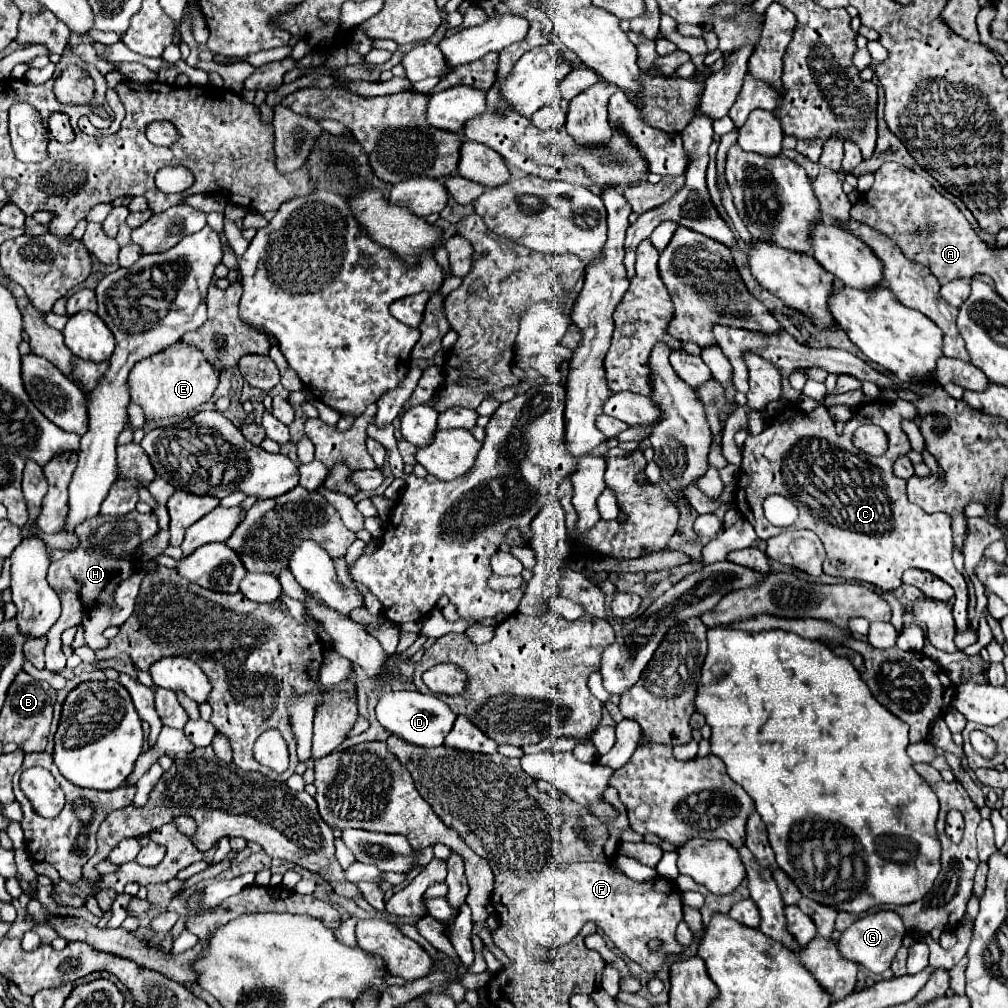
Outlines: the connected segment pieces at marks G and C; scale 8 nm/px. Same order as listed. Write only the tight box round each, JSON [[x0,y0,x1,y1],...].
[[839,911,905,973],[735,399,969,631]]

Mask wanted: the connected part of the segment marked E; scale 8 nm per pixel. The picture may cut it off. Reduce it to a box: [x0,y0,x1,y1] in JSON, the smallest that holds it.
[127,343,219,421]

